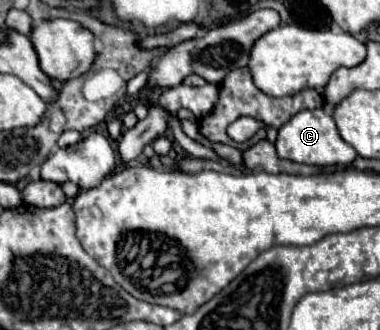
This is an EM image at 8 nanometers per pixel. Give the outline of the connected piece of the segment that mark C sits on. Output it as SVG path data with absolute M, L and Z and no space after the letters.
M301 110L287 124L279 128L279 136L275 142L277 154L285 160L311 164L311 166L329 166L329 164L351 164L357 158L353 146L349 146L337 132L335 120L323 110Z

